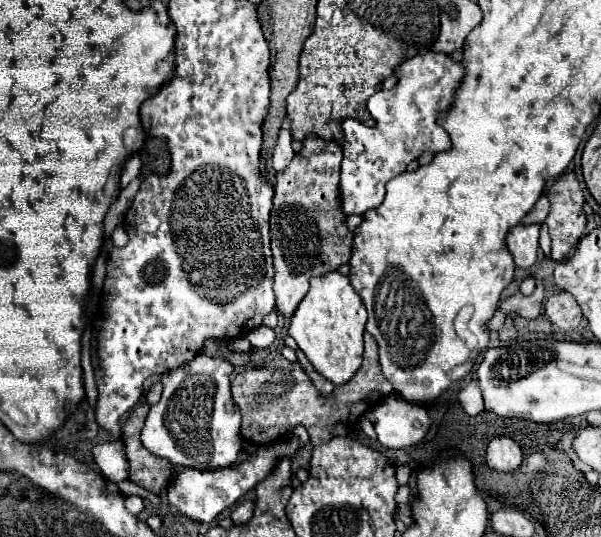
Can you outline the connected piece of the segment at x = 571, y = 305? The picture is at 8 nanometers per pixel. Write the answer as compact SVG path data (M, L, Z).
M568 293L552 295L546 301L544 311L546 311L546 319L556 323L564 331L576 329L580 325L580 321L582 321L582 311L580 311L578 303Z

